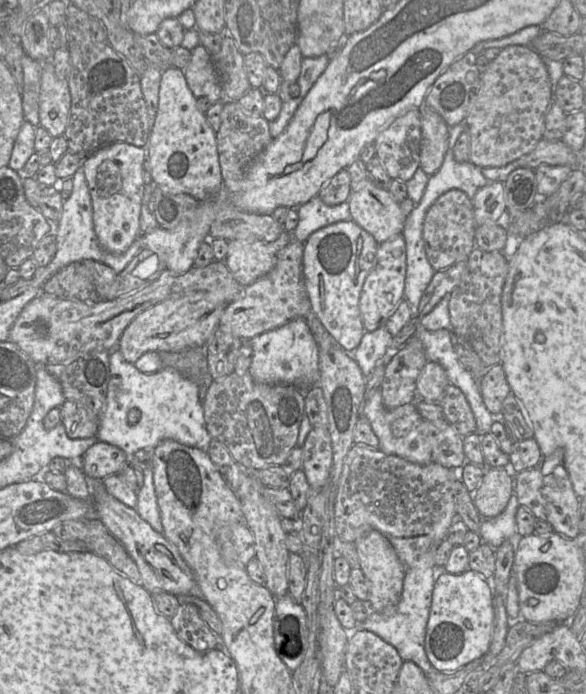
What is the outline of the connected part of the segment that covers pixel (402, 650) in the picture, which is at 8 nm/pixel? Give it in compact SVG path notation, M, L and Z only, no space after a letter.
M435 549L421 554L412 566L406 569L403 590L399 602L393 608L383 612L371 612L357 629L368 630L387 643L394 646L403 661L414 662L425 675L436 670L430 663L425 652L426 627L432 603L432 593L437 575L441 569L435 564Z

